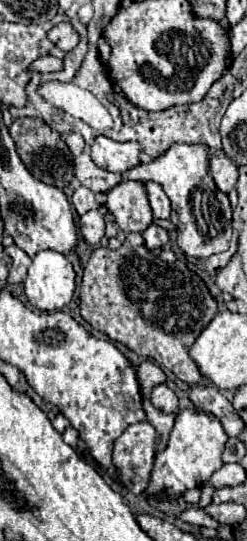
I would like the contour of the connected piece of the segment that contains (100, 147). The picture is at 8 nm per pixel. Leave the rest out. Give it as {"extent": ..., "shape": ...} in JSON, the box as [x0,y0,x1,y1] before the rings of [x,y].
{"extent":[91,135,141,173],"shape":[[[99,135],[91,145],[91,159],[97,167],[107,169],[111,173],[125,173],[139,165],[141,145],[137,141],[119,143]]]}

